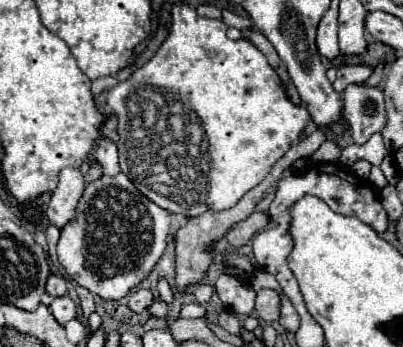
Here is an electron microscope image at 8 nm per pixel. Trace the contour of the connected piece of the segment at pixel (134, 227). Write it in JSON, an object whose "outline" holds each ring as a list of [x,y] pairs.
{"outline":[[[127,175],[99,177],[85,187],[77,205],[77,217],[61,229],[57,257],[75,283],[101,299],[123,299],[137,287],[167,247],[171,215],[137,193]]]}

